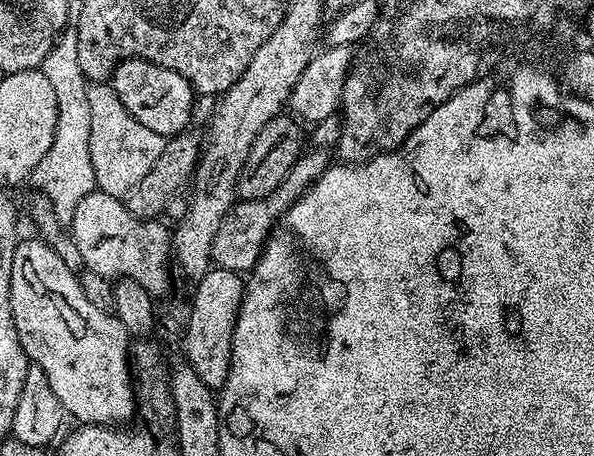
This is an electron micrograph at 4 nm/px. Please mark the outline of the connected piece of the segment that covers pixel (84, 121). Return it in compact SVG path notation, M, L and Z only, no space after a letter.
M66 26L57 43L41 62L39 70L51 81L55 89L55 101L59 105L55 141L43 161L33 170L32 182L37 182L36 190L51 201L59 221L72 224L75 205L87 197L87 193L97 190L95 169L91 169L91 108L87 102L89 83L83 69L79 69L79 37L76 26Z

